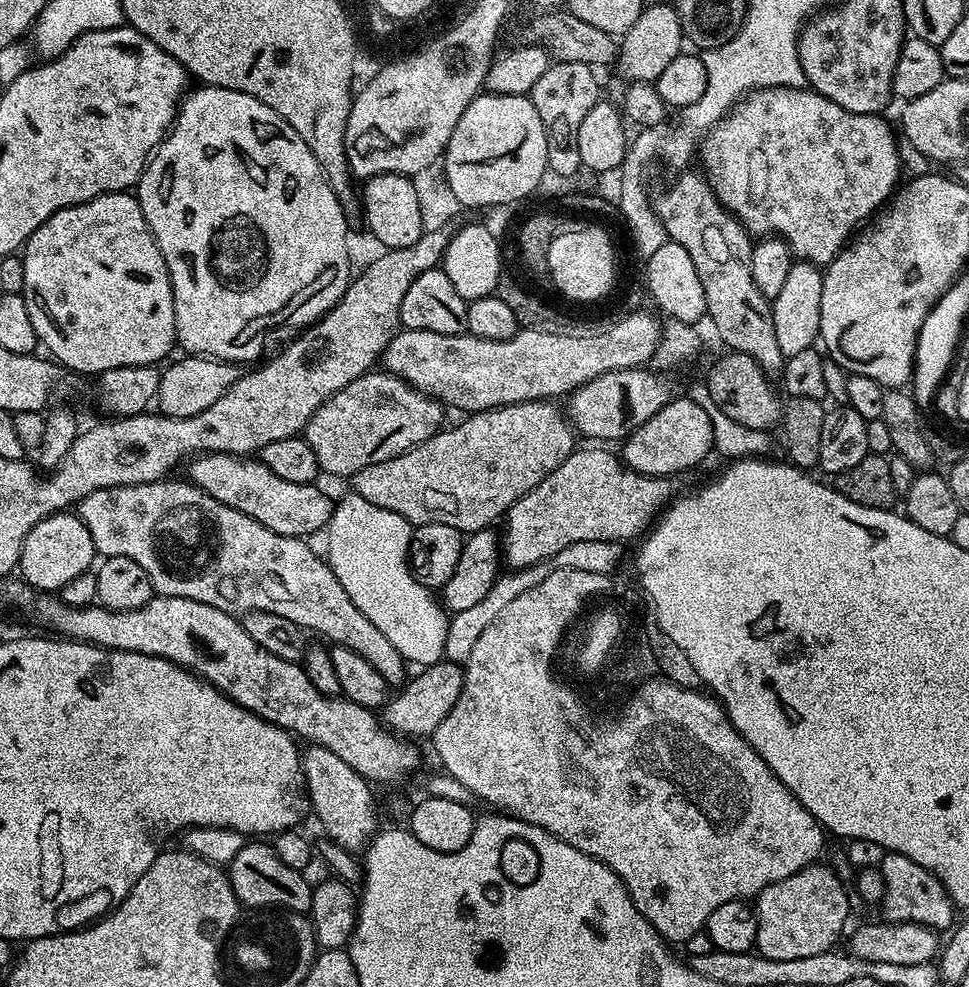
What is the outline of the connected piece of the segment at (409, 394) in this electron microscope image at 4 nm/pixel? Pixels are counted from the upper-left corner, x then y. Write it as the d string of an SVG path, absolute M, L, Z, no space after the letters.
M373 370L334 393L313 414L302 435L318 458L321 473L350 478L358 470L374 466L374 462L386 462L386 458L426 442L441 431L444 412L445 405L410 386L401 376Z

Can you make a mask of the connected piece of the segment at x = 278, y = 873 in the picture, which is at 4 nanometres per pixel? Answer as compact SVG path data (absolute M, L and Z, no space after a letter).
M245 842L227 865L228 881L237 901L252 910L287 910L307 913L312 906L313 885L304 872L286 866L268 842Z

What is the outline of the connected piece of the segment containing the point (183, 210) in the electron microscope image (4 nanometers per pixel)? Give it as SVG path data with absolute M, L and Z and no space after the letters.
M215 86L194 88L181 99L168 135L154 149L148 165L144 167L138 185L138 199L148 229L156 239L156 245L170 274L174 294L176 344L184 347L183 351L190 356L207 356L209 360L227 360L229 364L248 366L265 355L264 340L260 336L274 331L275 328L303 330L321 320L340 301L342 294L348 289L350 279L350 271L348 272L350 221L345 216L334 190L330 190L328 176L322 170L318 158L314 158L310 146L306 146L306 142L298 138L298 130L294 130L290 122L286 122L278 113L270 110L270 106L258 102L258 98L250 98L250 94Z

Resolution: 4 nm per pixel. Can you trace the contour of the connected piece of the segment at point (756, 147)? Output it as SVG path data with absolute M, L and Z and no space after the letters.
M807 86L803 88L758 88L739 100L721 120L707 130L706 135L699 141L700 160L704 163L702 172L721 204L748 229L749 233L768 233L779 236L781 240L787 242L788 249L797 261L827 266L840 253L840 249L848 243L853 233L869 217L879 213L887 205L890 197L897 191L898 185L901 183L900 152L896 149L896 136L892 133L891 126L883 120L884 118L880 114L871 116L870 114L854 114L850 110L842 110L842 106L838 106L838 102L830 102L830 98L813 92Z

